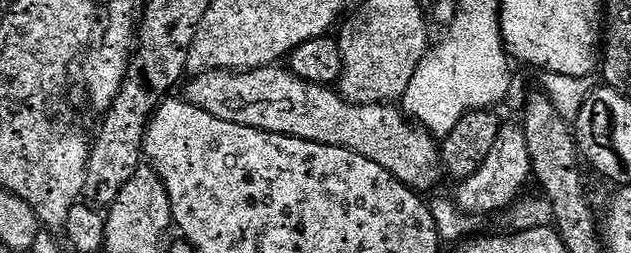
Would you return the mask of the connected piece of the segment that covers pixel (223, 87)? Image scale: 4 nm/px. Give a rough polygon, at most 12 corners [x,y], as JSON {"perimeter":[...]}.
{"perimeter":[[278,65],[211,69],[185,100],[216,119],[356,151],[415,191],[430,134]]}

